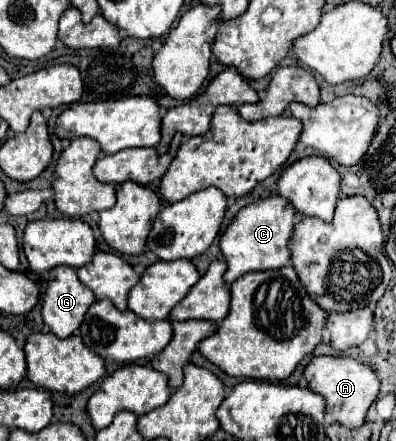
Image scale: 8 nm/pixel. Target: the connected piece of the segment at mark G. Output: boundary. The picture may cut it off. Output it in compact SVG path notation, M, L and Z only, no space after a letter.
M57 266L49 272L43 300L43 320L59 338L71 336L83 322L95 296L77 278L75 268Z

